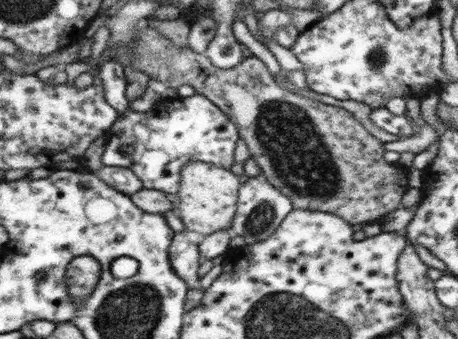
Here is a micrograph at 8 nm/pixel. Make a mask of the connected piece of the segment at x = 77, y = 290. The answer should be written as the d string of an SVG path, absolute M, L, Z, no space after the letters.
M92 256L72 259L66 270L66 287L72 300L79 302L94 293L100 281L101 264Z

